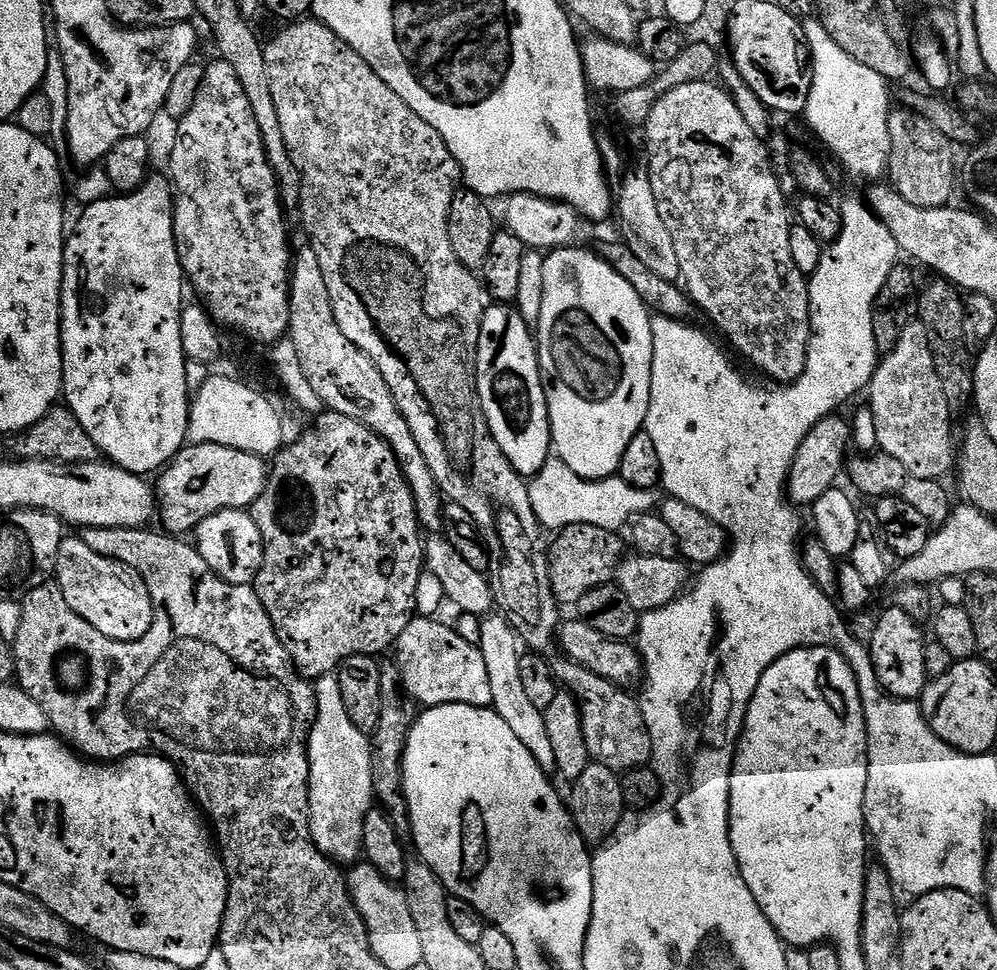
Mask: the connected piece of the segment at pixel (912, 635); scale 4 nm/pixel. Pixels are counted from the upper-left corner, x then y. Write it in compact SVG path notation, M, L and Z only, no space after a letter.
M889 606L876 620L872 628L872 640L870 639L870 651L872 665L876 671L876 677L880 687L898 700L919 701L924 693L924 687L928 685L929 676L926 664L926 637L922 629L921 621L910 618L906 610Z

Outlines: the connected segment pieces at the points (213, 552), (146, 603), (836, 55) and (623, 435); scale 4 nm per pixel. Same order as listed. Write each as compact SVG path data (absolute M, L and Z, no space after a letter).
M227 508L218 514L210 514L194 529L194 547L202 554L206 566L214 574L231 584L251 585L262 570L264 539L254 522L251 511Z
M81 537L64 538L58 550L54 578L66 604L106 638L120 642L137 641L153 625L155 608L152 591L143 573L129 564L94 551L86 546Z
M808 18L802 24L802 36L810 53L812 85L810 98L802 116L808 119L812 132L840 159L840 164L860 180L876 182L888 171L888 156L892 152L888 129L889 81L883 80L870 66L862 66L826 30L819 19Z
M569 246L549 251L544 257L545 289L542 295L542 310L538 327L538 351L540 354L540 377L544 379L544 393L548 403L548 417L552 423L552 446L555 455L574 474L587 480L607 480L609 476L619 473L622 454L626 454L626 446L630 446L630 438L642 431L644 419L650 410L650 378L652 377L652 363L654 362L654 338L652 337L652 316L647 304L638 298L634 286L614 270L595 251L587 252L584 248Z

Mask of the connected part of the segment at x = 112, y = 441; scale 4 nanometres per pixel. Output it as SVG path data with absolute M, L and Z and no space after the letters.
M149 175L144 185L137 192L113 194L106 200L99 200L83 209L76 229L71 229L64 246L64 281L60 287L60 349L64 363L63 395L66 407L82 422L82 430L90 434L96 443L96 451L101 457L107 458L119 468L125 468L136 476L147 477L148 472L159 473L161 469L172 463L181 448L188 440L188 414L190 411L190 388L188 392L189 361L182 350L182 322L180 315L184 312L186 297L186 277L182 270L182 262L176 249L174 234L174 189L169 177Z

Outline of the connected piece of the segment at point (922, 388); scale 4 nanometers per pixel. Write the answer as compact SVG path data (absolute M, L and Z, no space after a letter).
M919 318L908 323L894 350L877 363L867 396L877 427L879 451L898 458L918 478L942 481L953 471L958 455L954 436L952 440L954 410L946 402L946 394L942 394L942 382L938 382L938 370L934 370L934 354L930 354L930 338Z

